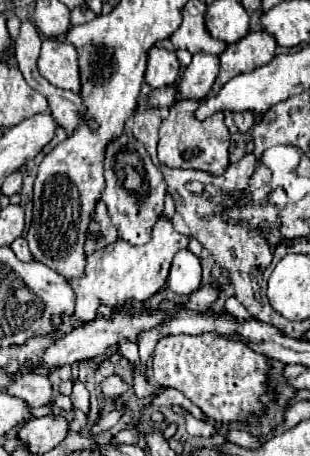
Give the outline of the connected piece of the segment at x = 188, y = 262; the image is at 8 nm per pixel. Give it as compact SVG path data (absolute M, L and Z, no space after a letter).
M179 250L171 262L169 288L175 294L191 294L201 286L201 262L189 250Z

